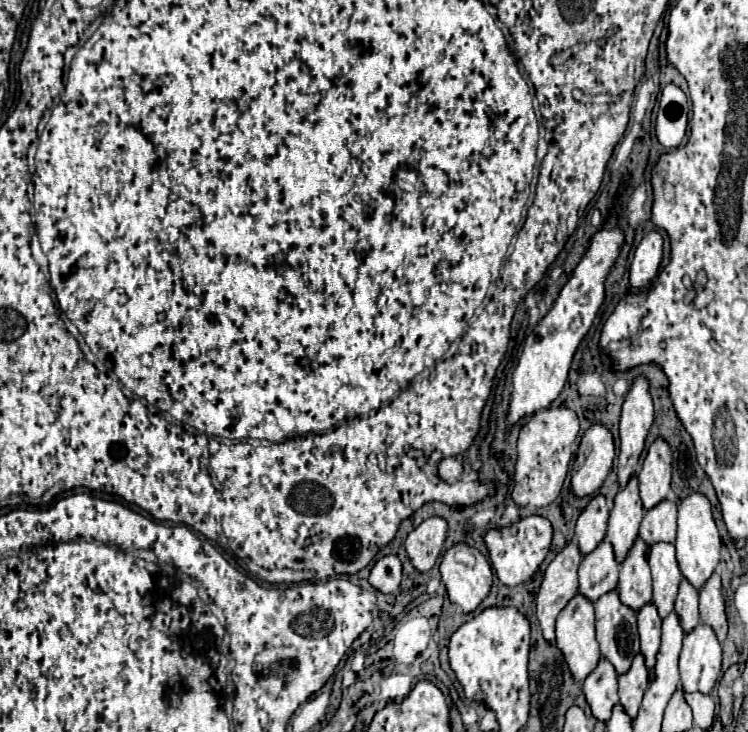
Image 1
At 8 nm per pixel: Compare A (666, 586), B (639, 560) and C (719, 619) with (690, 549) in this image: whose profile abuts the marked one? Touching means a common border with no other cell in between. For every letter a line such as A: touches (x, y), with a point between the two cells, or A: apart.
A: touches (677, 561)
B: apart
C: touches (706, 581)

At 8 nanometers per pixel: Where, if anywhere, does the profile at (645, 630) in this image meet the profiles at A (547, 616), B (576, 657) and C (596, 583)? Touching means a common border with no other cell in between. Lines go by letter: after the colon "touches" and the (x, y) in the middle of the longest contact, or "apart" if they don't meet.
A: apart
B: apart
C: apart

